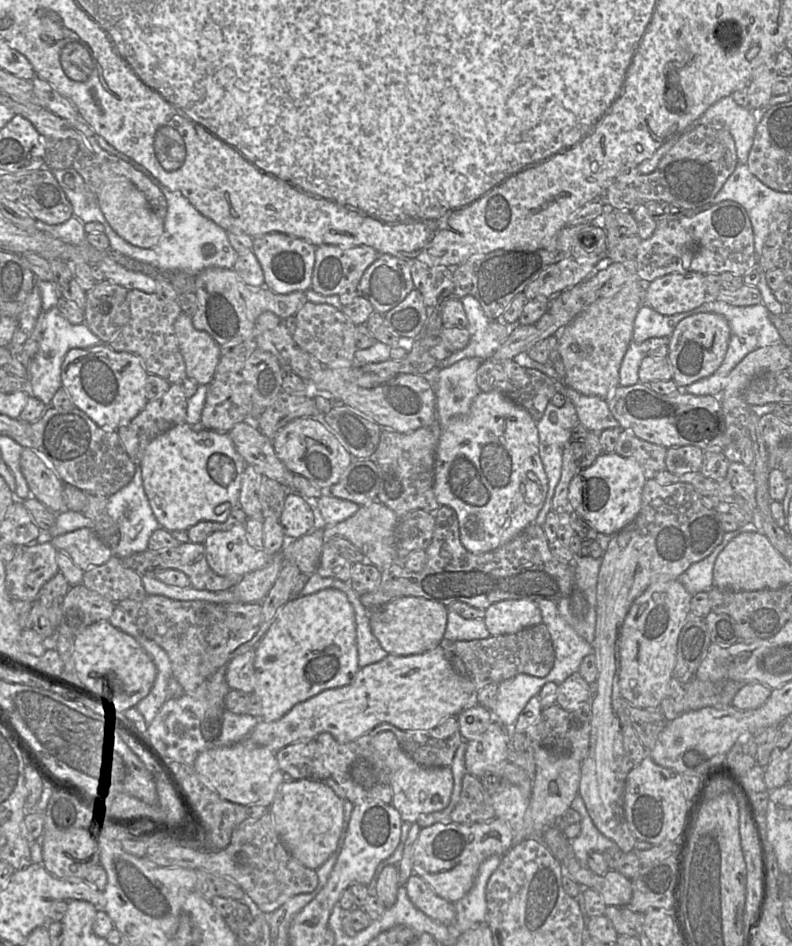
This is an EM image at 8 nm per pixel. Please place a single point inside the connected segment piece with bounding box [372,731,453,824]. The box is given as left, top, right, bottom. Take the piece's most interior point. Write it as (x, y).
(416, 790)

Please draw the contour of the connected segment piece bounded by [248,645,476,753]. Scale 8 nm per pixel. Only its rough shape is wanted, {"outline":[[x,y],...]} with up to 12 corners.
{"outline":[[440,645],[388,654],[248,737],[276,753],[382,723],[428,731],[474,700]]}

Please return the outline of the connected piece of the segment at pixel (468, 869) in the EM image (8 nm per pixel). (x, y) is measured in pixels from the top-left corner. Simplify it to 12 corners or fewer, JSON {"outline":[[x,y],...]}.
{"outline":[[499,819],[421,828],[412,868],[444,900],[513,846]]}

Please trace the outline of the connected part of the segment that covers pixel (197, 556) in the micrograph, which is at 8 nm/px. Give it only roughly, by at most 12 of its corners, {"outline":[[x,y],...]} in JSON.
{"outline":[[180,543],[121,558],[140,576],[182,571],[195,589],[231,590],[239,580],[216,574],[204,545]]}

